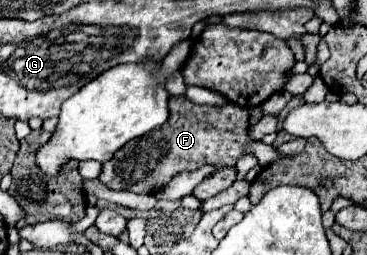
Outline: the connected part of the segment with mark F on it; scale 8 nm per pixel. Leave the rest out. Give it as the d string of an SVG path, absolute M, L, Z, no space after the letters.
M171 96L169 112L169 120L161 128L137 140L131 140L109 162L103 164L99 180L107 188L129 190L135 194L153 194L155 190L165 186L175 174L197 170L205 164L213 164L215 168L235 166L241 154L253 154L261 166L269 166L281 158L273 146L247 138L249 110L237 104L229 102L221 108L215 108L193 104L183 96Z

